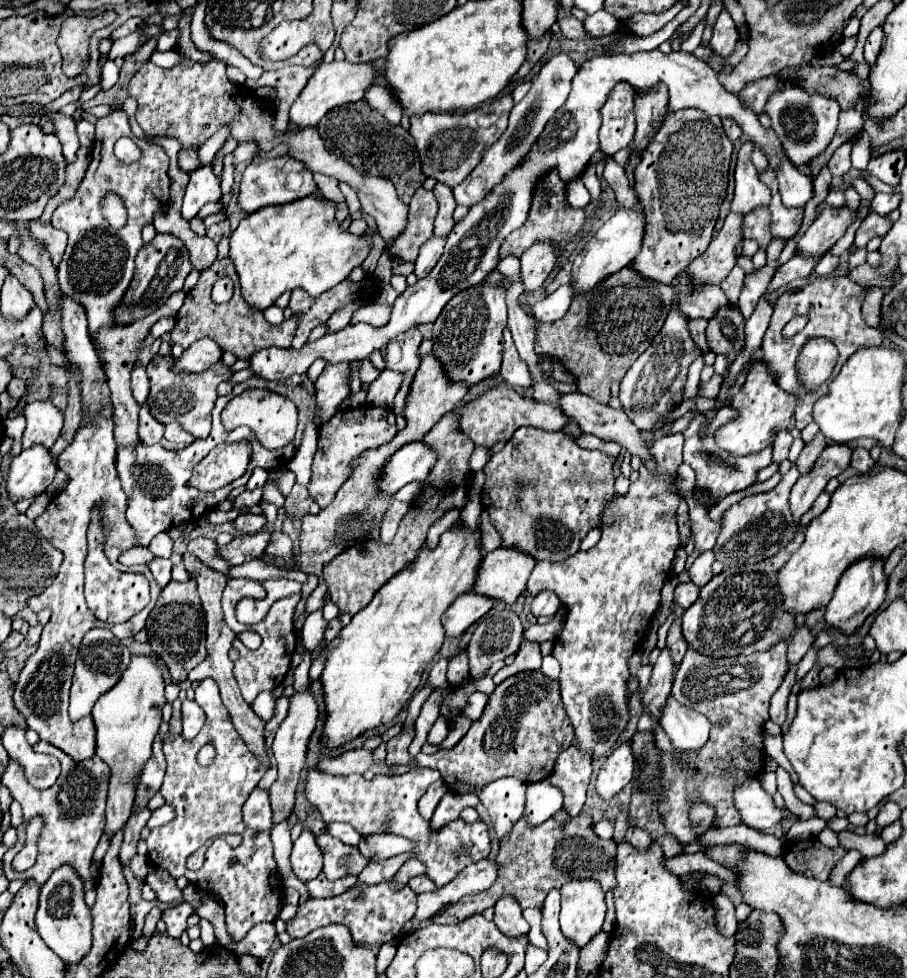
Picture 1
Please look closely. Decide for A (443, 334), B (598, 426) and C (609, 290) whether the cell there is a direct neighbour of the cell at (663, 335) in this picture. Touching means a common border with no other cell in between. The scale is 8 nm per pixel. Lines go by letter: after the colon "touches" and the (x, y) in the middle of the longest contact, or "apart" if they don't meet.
A: apart
B: touches (632, 422)
C: touches (653, 337)

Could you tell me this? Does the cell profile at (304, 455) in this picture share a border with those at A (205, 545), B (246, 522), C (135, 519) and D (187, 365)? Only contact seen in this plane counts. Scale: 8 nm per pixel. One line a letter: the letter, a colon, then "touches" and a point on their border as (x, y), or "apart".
A: apart
B: apart
C: touches (291, 459)
D: apart

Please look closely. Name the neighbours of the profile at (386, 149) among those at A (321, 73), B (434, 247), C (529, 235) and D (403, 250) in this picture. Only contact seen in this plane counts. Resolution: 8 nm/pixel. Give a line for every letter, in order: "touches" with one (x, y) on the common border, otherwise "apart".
A: touches (337, 106)
B: apart
C: apart
D: touches (414, 193)

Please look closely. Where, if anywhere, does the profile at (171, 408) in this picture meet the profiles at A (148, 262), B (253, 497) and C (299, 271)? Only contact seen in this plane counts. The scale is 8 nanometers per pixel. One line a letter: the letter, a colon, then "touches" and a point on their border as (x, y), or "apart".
A: apart
B: apart
C: apart

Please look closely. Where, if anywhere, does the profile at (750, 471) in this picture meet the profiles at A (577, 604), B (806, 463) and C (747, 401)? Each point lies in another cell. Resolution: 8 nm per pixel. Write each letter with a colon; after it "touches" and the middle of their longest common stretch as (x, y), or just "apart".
A: touches (682, 447)
B: apart
C: touches (728, 450)

